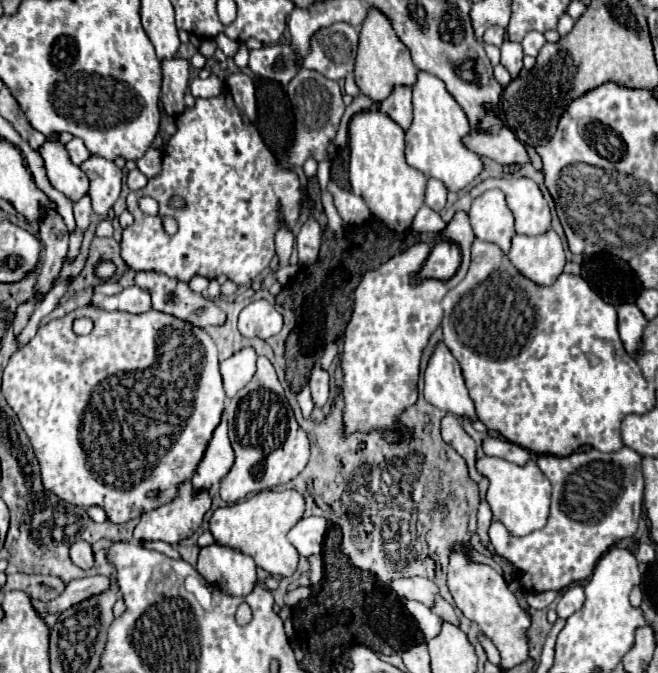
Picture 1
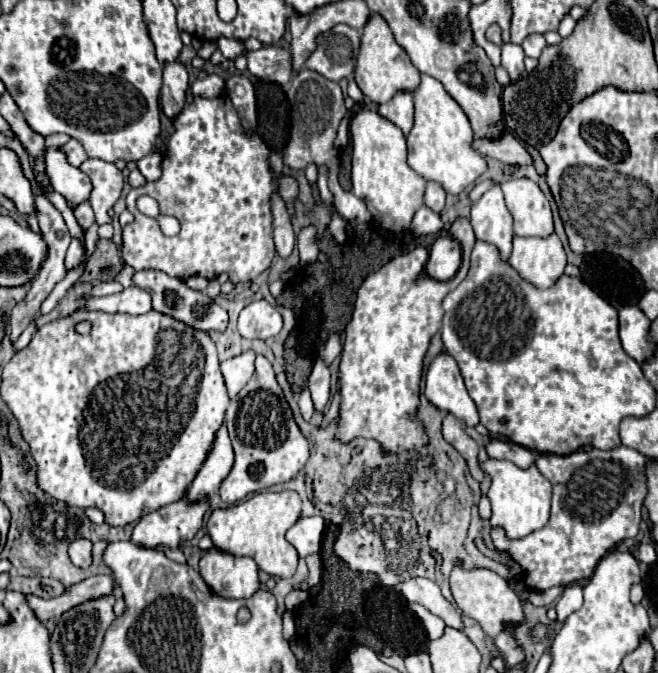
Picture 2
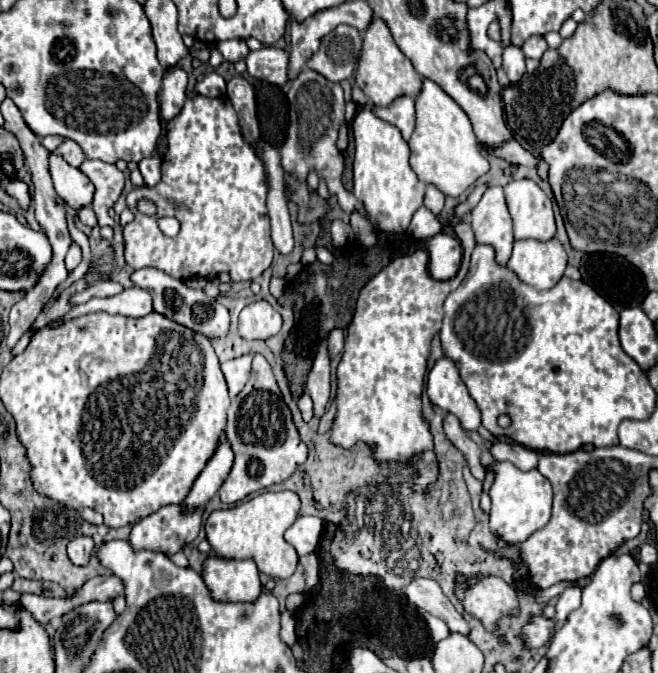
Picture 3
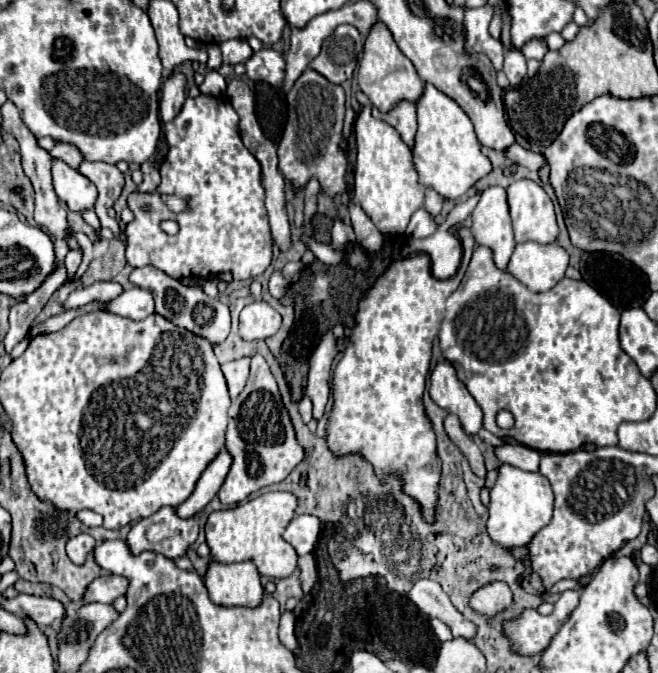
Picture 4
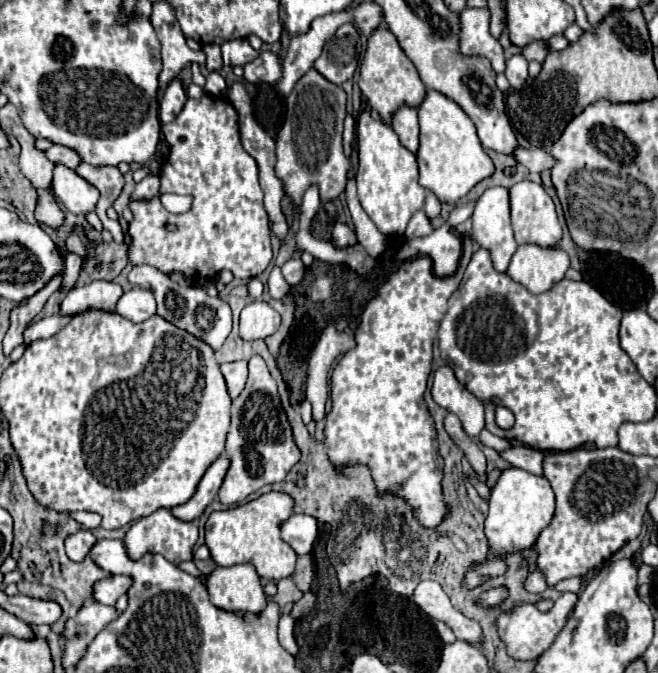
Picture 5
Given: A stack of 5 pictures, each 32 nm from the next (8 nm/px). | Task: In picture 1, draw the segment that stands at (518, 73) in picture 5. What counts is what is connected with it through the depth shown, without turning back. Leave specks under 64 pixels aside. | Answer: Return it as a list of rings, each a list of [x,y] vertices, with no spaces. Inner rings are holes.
[[[506,40],[506,42],[502,44],[500,52],[502,52],[502,64],[510,70],[512,78],[516,78],[516,76],[518,76],[518,72],[522,70],[522,56],[524,56],[522,46],[520,46],[518,42]]]

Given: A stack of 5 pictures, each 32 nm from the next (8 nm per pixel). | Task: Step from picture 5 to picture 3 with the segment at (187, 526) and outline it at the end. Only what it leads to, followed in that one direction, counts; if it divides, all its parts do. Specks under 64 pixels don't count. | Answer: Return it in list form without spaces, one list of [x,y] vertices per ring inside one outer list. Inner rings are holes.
[[[170,504],[158,512],[138,520],[130,532],[132,546],[156,546],[156,550],[174,554],[192,542],[202,526],[204,508],[190,512],[182,510],[182,504]]]

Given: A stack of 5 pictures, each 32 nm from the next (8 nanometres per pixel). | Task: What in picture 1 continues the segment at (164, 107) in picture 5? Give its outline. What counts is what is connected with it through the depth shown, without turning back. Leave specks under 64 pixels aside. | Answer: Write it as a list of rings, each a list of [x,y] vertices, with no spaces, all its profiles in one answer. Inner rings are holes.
[[[170,58],[162,60],[162,72],[164,72],[164,82],[162,82],[162,106],[164,112],[170,116],[178,116],[184,112],[184,90],[188,88],[188,60],[184,58]]]

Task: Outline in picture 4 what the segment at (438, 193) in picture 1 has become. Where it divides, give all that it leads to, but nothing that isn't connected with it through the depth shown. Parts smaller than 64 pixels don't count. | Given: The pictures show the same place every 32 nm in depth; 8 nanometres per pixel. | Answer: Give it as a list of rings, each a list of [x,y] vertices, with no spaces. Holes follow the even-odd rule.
[[[426,188],[426,200],[424,200],[424,208],[428,212],[432,212],[432,216],[438,216],[442,210],[444,198],[434,190],[434,188]]]

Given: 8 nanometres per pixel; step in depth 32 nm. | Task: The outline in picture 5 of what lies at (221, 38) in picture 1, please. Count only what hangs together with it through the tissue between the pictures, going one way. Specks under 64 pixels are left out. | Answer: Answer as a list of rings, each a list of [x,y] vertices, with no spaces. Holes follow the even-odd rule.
[[[228,40],[222,44],[224,64],[228,66],[244,66],[246,62],[254,60],[258,52],[248,44],[248,40]]]

